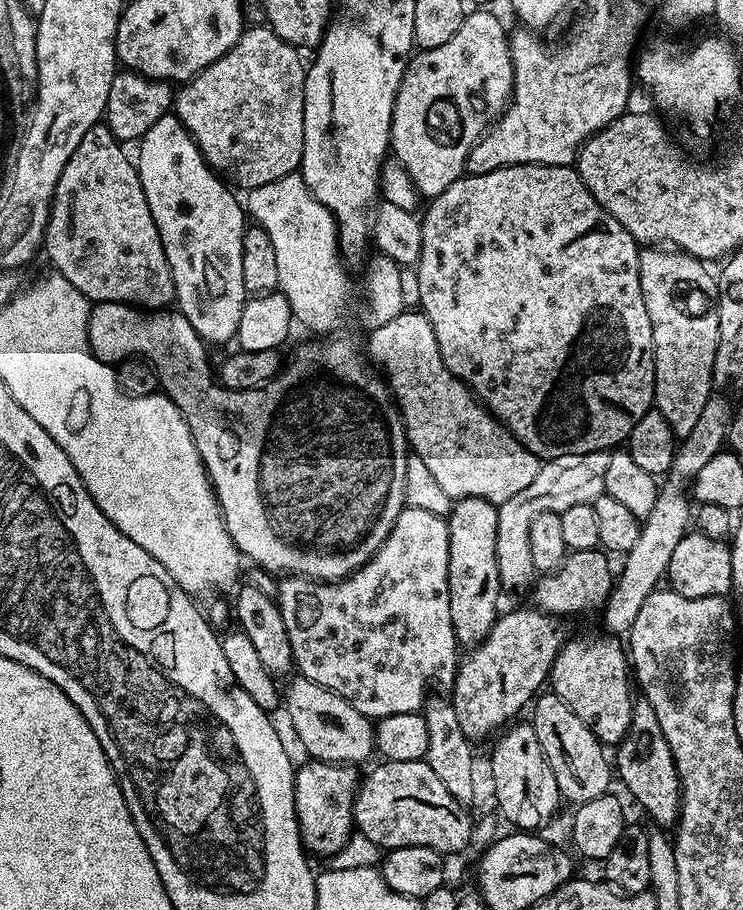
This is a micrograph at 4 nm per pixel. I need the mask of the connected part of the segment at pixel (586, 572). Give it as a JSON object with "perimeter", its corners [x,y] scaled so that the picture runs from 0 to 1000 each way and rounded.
{"perimeter":[[[795,602],[782,607],[766,605],[759,621],[750,629],[728,632],[715,647],[715,663],[729,673],[750,679],[770,677],[774,673],[791,673],[795,668],[812,669],[826,645],[826,624],[818,621],[820,612],[812,605]]]}

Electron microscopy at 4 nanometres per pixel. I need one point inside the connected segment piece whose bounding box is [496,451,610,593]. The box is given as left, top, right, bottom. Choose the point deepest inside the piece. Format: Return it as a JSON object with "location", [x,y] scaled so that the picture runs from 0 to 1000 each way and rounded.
{"location":[764,529]}

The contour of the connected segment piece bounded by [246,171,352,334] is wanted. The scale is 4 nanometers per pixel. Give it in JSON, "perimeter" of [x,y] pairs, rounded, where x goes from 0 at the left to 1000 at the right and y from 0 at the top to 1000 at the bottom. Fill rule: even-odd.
{"perimeter":[[[402,188],[392,189],[385,196],[374,196],[369,200],[358,200],[358,204],[342,204],[332,208],[331,215],[334,215],[334,224],[331,220],[331,233],[335,238],[339,237],[343,245],[353,253],[358,253],[358,257],[363,257],[363,266],[369,269],[369,280],[374,288],[374,310],[377,311],[374,321],[384,325],[389,332],[389,338],[393,342],[397,355],[400,357],[410,356],[417,360],[419,366],[423,367],[441,367],[445,360],[452,360],[458,356],[458,351],[463,347],[463,342],[468,338],[468,329],[474,325],[474,312],[468,309],[468,299],[464,287],[458,279],[458,259],[452,256],[452,241],[444,235],[444,231],[439,231],[439,226],[433,226],[433,222],[428,222],[428,218],[423,218],[423,213],[417,213],[417,209],[412,204],[409,195],[404,192]]]}

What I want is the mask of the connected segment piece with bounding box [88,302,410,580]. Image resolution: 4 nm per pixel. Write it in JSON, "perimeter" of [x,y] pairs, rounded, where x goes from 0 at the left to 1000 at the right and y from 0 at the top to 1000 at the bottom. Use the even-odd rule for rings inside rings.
{"perimeter":[[[159,332],[125,333],[118,340],[118,380],[128,391],[152,402],[174,393],[198,396],[215,418],[219,434],[227,435],[234,446],[240,446],[245,459],[250,459],[256,468],[256,477],[266,490],[266,499],[280,519],[285,537],[291,540],[291,553],[296,555],[301,577],[315,600],[323,605],[324,612],[334,614],[335,611],[342,619],[351,620],[361,629],[415,633],[419,637],[458,637],[483,626],[511,603],[514,596],[520,596],[525,582],[530,582],[530,574],[546,556],[544,540],[546,538],[546,508],[552,500],[552,489],[544,471],[544,462],[538,457],[538,449],[533,447],[533,441],[518,416],[498,399],[491,384],[486,379],[485,384],[474,374],[417,373],[423,374],[415,374],[394,385],[393,392],[389,396],[386,392],[385,399],[367,418],[362,418],[351,426],[318,431],[314,426],[297,424],[288,416],[288,404],[280,401],[279,385],[281,384],[276,375],[271,374],[261,358],[256,358],[253,351],[241,341],[195,341]]]}

